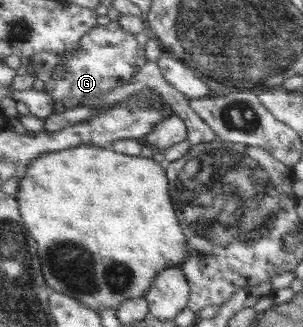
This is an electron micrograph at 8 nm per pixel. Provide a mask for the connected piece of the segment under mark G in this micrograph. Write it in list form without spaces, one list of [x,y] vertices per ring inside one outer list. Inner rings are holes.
[[[119,20],[108,25],[95,26],[84,36],[80,49],[64,60],[64,79],[54,79],[54,72],[62,64],[62,58],[58,54],[45,51],[30,59],[36,75],[44,83],[44,92],[49,94],[54,102],[60,102],[67,109],[83,104],[98,105],[111,90],[128,85],[137,69],[146,62],[144,45],[139,44],[137,38],[120,25]]]

